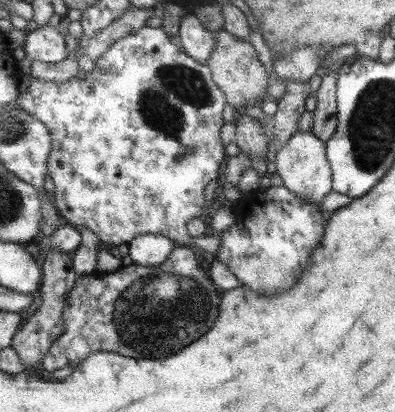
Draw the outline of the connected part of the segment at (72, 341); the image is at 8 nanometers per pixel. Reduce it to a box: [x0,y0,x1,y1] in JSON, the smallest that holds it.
[43,244,220,371]

